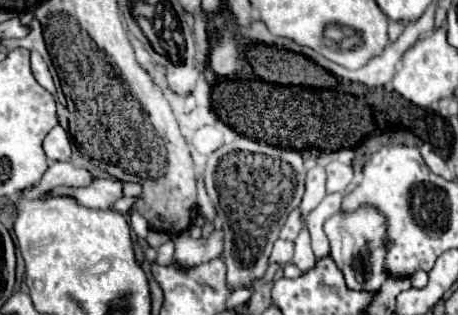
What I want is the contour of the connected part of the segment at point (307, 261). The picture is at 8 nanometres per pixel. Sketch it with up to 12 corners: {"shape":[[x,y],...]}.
{"shape":[[303,228],[295,238],[293,264],[309,270],[315,264],[309,230]]}

